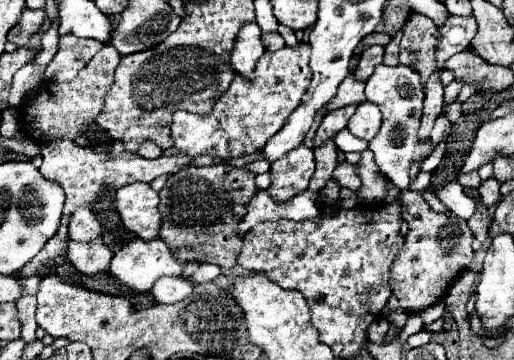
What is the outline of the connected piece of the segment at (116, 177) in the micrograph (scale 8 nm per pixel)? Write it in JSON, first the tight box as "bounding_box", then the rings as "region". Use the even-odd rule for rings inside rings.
{"bounding_box":[40,139,192,257],"region":[[[58,139],[58,141],[42,145],[42,157],[44,157],[44,163],[40,167],[40,173],[46,179],[60,181],[60,185],[66,191],[64,225],[60,225],[62,227],[60,229],[60,247],[56,247],[56,257],[66,251],[66,241],[64,239],[68,239],[68,231],[66,231],[68,215],[72,215],[76,205],[78,207],[80,205],[90,205],[98,197],[98,193],[102,191],[102,185],[112,185],[112,187],[118,189],[118,187],[134,183],[134,181],[150,183],[158,175],[172,175],[172,173],[180,171],[182,167],[190,165],[190,161],[192,161],[192,159],[184,159],[184,155],[180,155],[180,151],[176,151],[176,149],[166,149],[164,155],[160,155],[154,161],[148,161],[148,159],[144,159],[144,157],[140,157],[136,153],[128,153],[128,151],[124,151],[118,156],[108,157],[105,153],[96,153],[92,147],[76,145],[70,139]]]}

